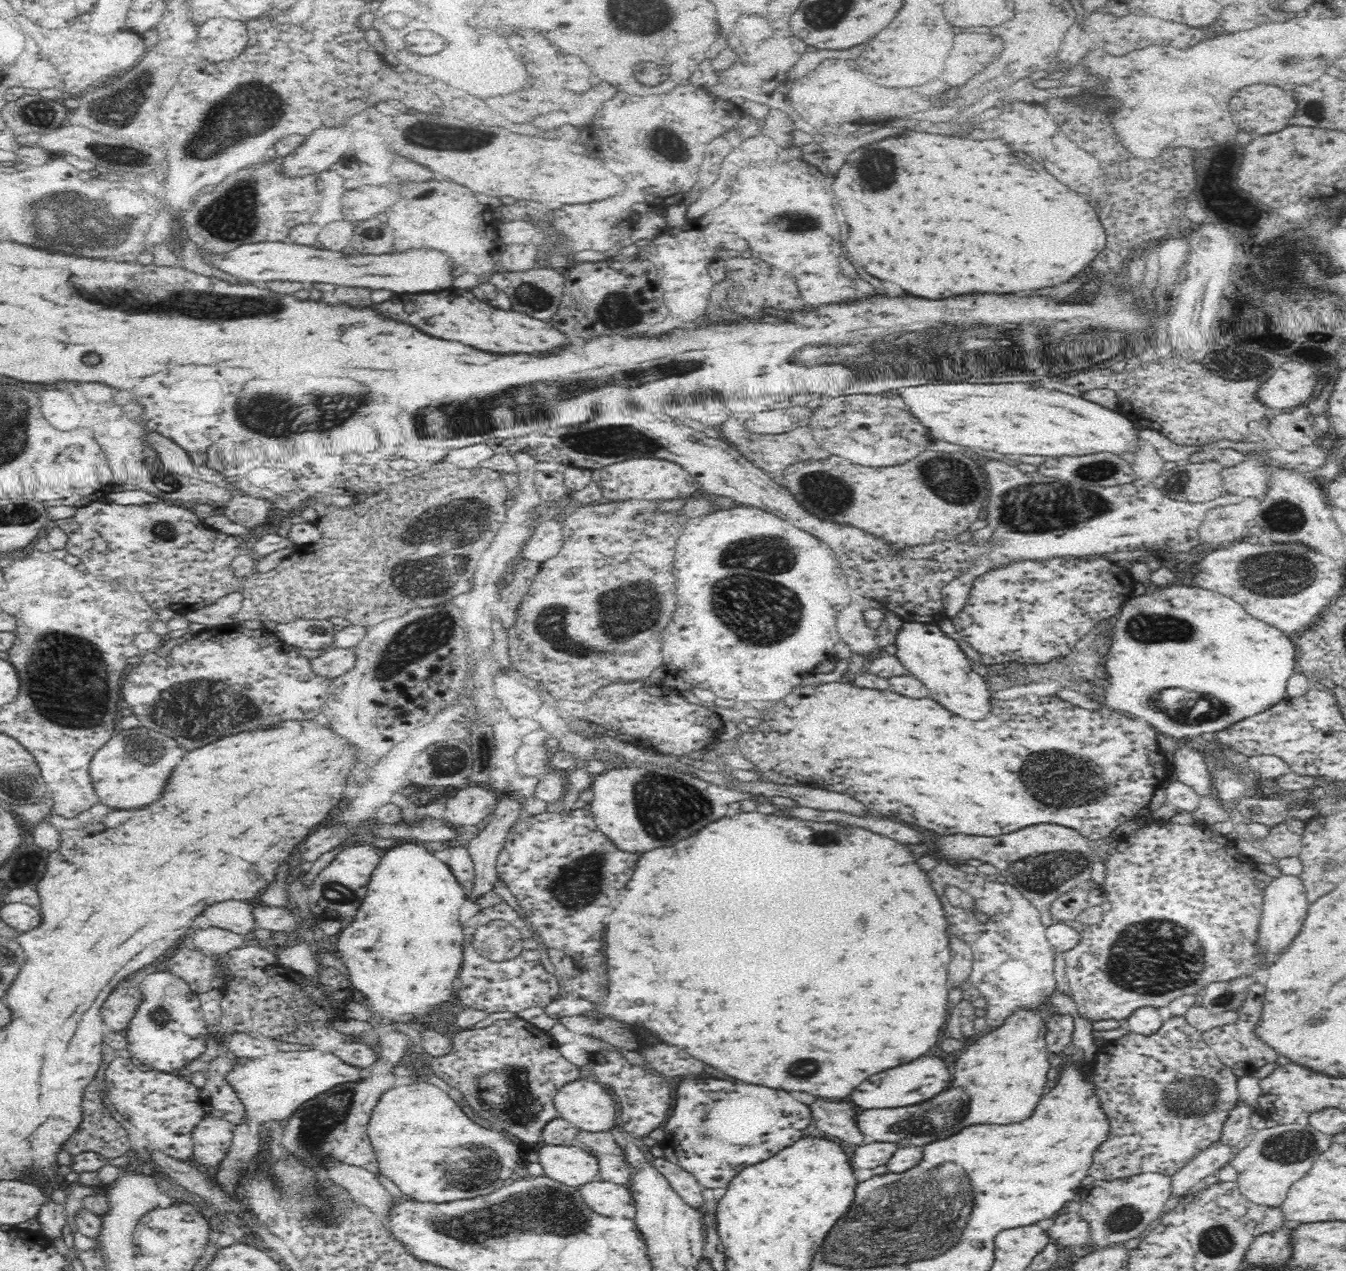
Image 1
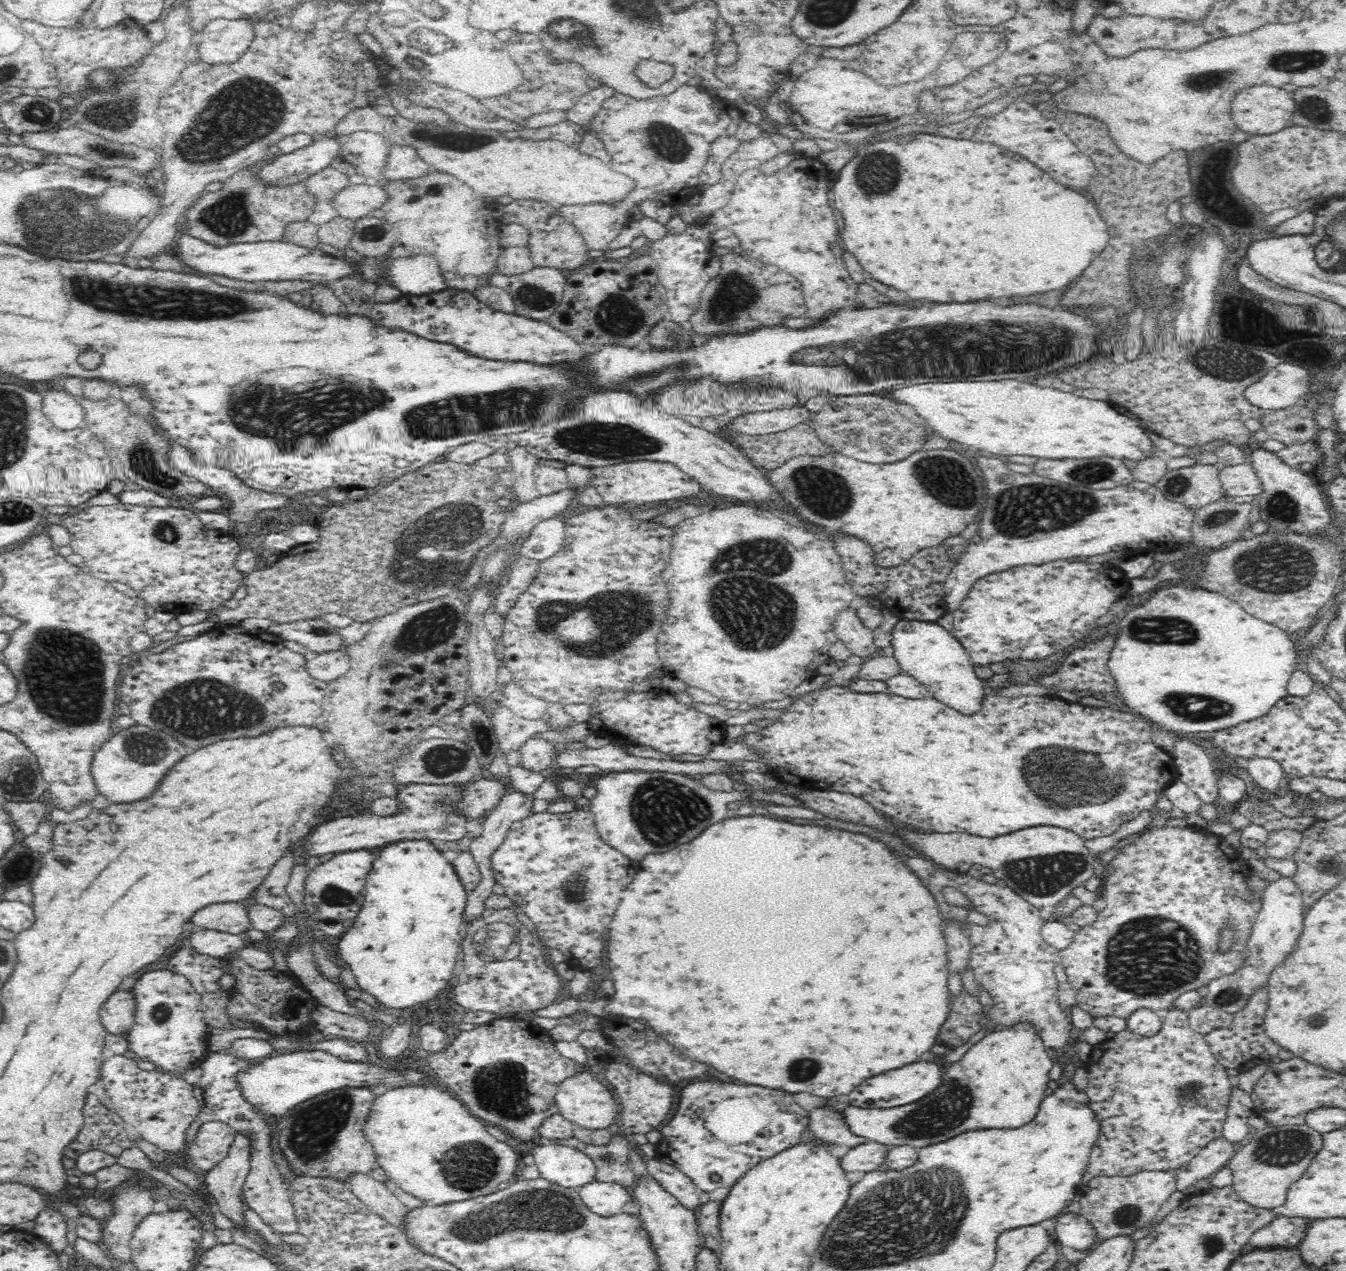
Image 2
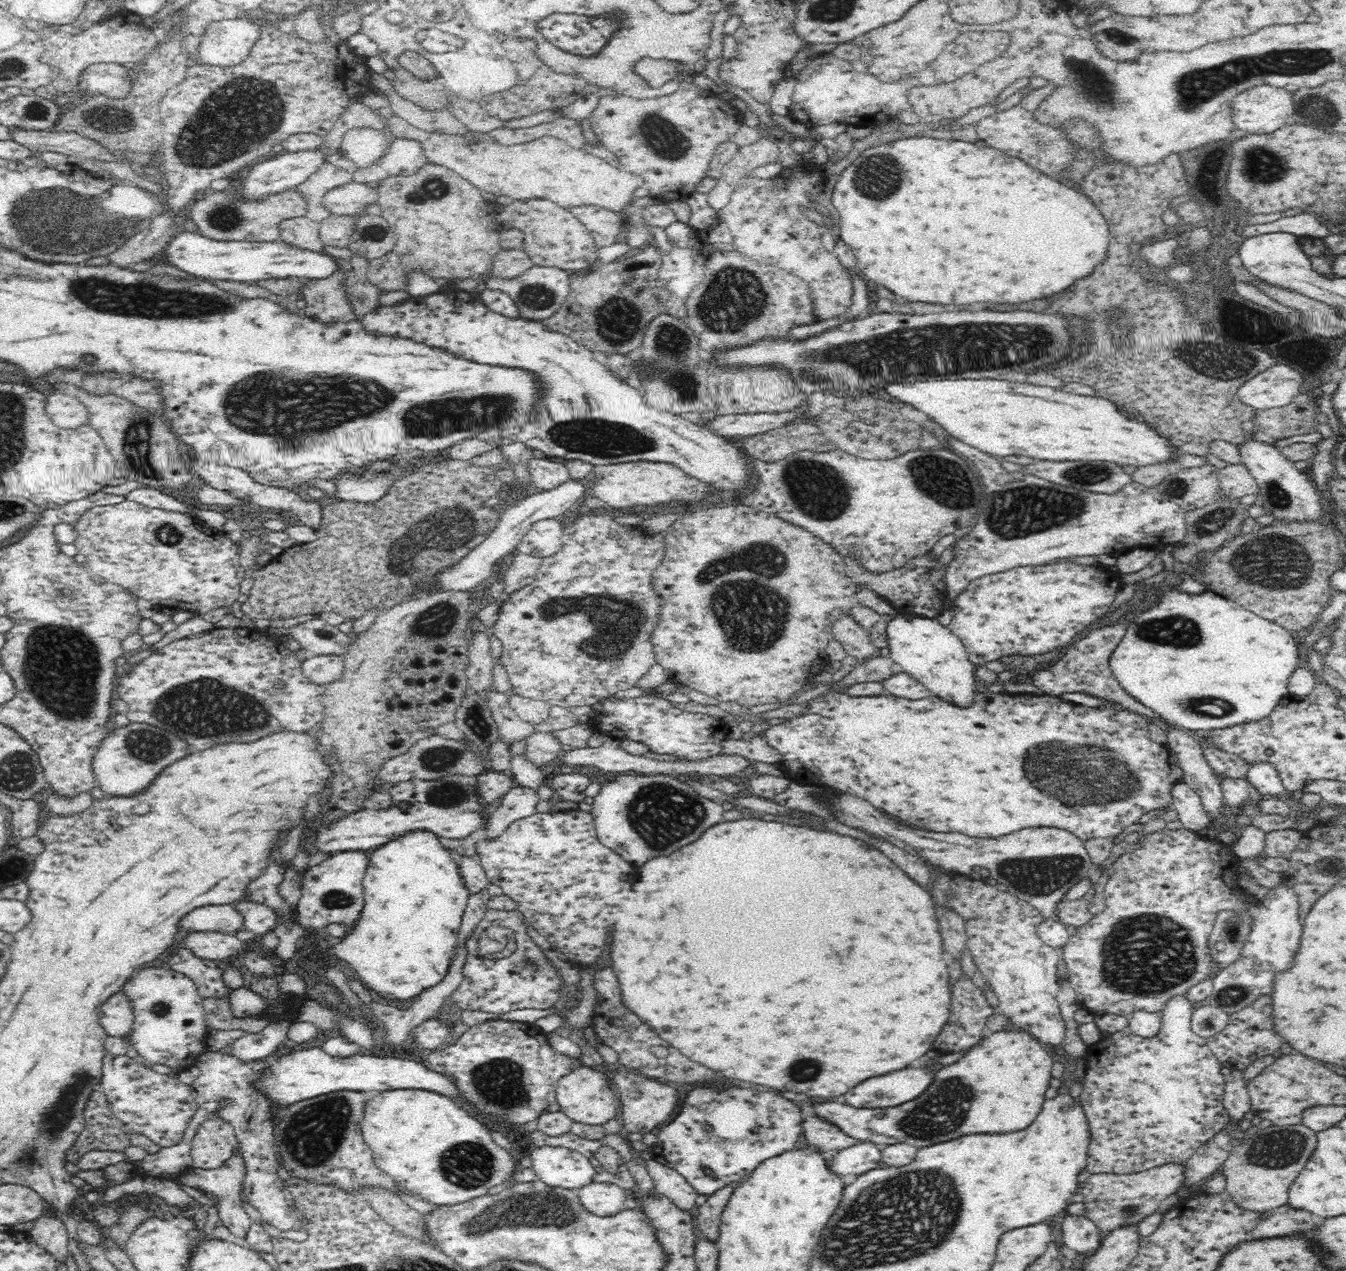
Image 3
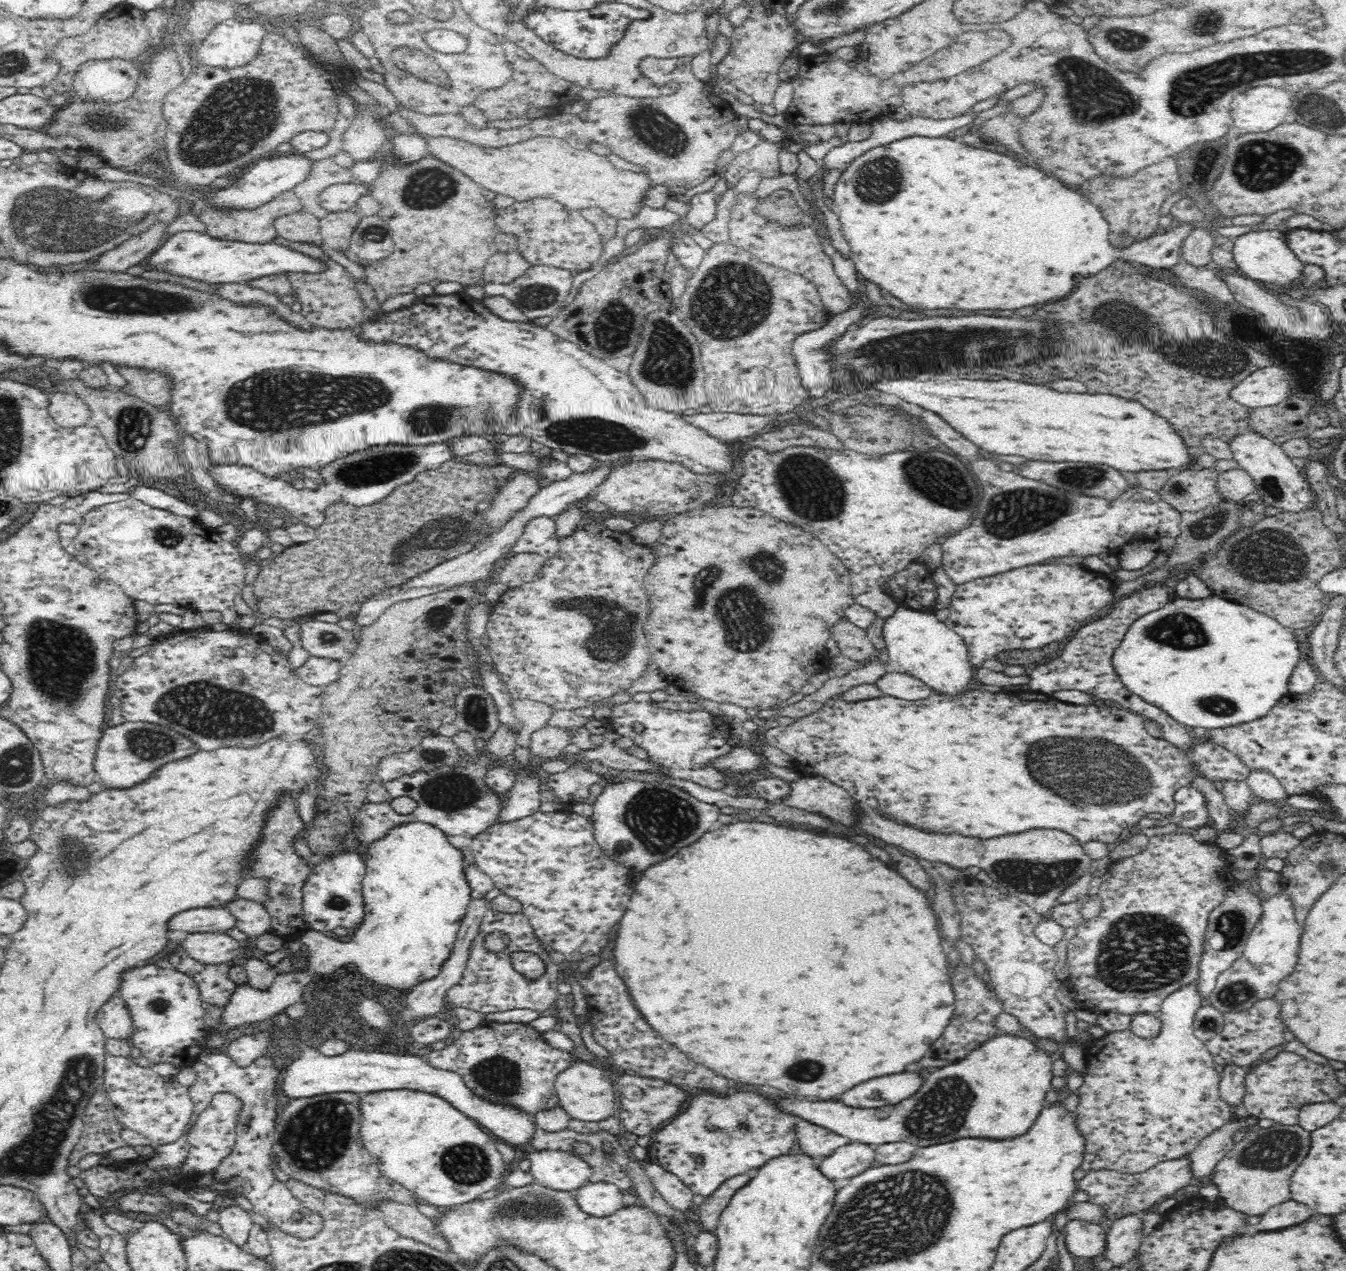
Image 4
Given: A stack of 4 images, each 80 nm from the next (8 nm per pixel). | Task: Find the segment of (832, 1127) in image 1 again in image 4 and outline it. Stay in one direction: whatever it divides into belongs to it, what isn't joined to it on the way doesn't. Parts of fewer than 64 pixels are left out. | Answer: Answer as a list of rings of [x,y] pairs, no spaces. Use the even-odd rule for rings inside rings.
[[[808,1120],[796,1124],[797,1150],[820,1160],[832,1155],[840,1148],[852,1144],[853,1140]]]

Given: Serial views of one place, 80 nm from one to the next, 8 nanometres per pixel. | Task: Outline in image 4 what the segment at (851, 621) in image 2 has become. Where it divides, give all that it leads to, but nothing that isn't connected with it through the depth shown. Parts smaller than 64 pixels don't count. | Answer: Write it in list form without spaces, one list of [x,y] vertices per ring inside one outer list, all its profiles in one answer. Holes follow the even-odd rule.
[[[846,618],[836,622],[830,632],[838,643],[838,653],[845,657],[866,662],[878,653],[878,649],[868,639],[866,630],[855,626]]]

